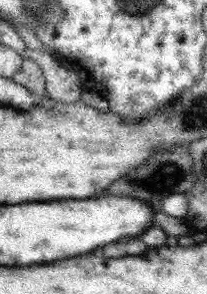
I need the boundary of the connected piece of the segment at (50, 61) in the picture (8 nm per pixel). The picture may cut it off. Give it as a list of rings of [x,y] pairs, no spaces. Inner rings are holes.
[[[32,48],[24,50],[23,55],[41,67],[47,95],[53,101],[67,104],[82,100],[81,79],[71,69],[60,63],[51,53]]]

